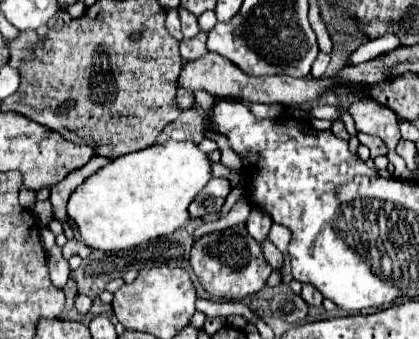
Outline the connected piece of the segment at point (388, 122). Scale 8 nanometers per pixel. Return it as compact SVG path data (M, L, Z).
M358 99L354 101L350 107L348 107L348 113L352 115L354 123L356 123L356 129L360 133L366 133L366 135L376 135L380 137L386 147L388 147L388 159L390 163L394 165L396 159L400 159L394 151L396 143L400 141L400 119L396 117L396 113L372 99Z

